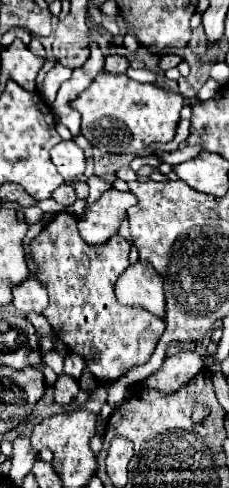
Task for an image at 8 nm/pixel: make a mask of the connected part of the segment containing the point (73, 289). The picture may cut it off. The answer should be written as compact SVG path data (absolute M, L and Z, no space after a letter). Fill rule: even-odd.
M63 210L33 238L31 254L39 268L37 278L49 292L49 306L43 316L69 352L87 358L87 370L99 382L115 382L133 366L141 366L151 358L165 322L143 308L119 304L113 292L115 280L129 266L127 240L113 236L101 246L89 246L79 236L77 218Z

